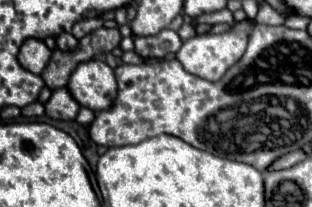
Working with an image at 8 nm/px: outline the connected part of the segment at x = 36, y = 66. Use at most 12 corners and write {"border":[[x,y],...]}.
{"border":[[36,38],[26,40],[18,54],[20,66],[42,74],[52,52]]}

